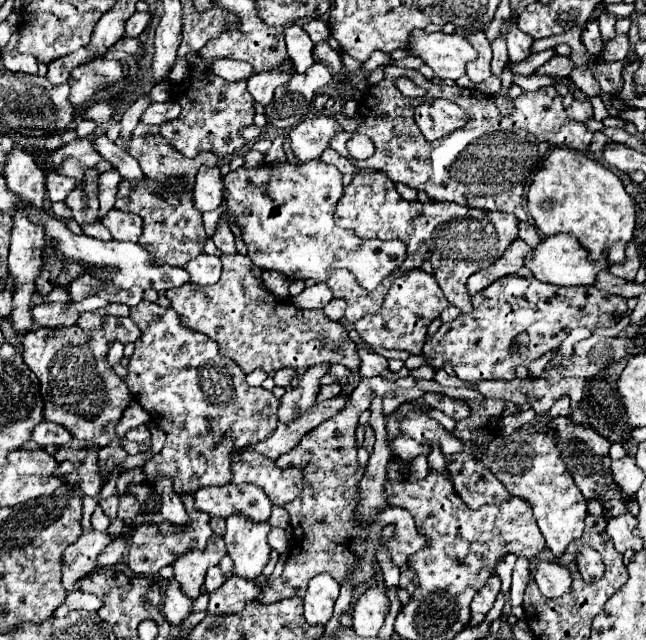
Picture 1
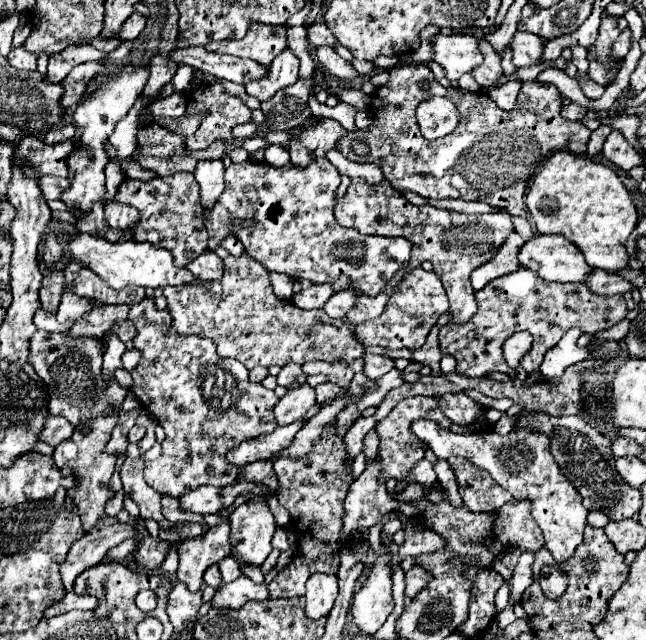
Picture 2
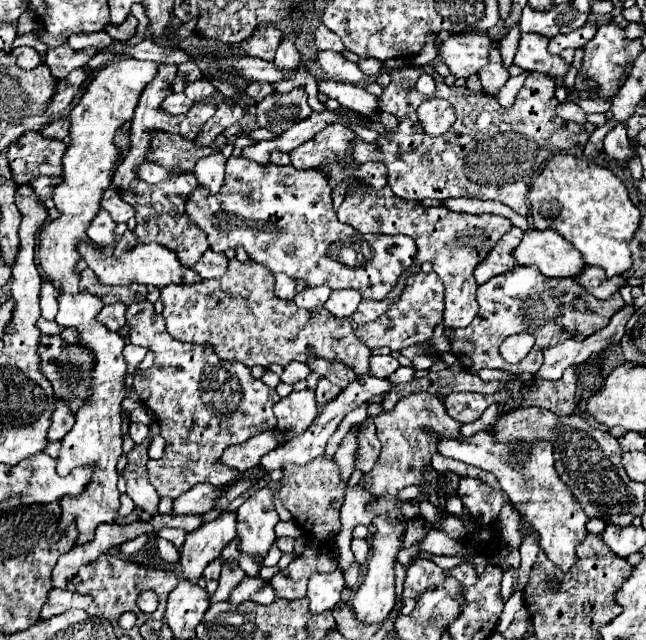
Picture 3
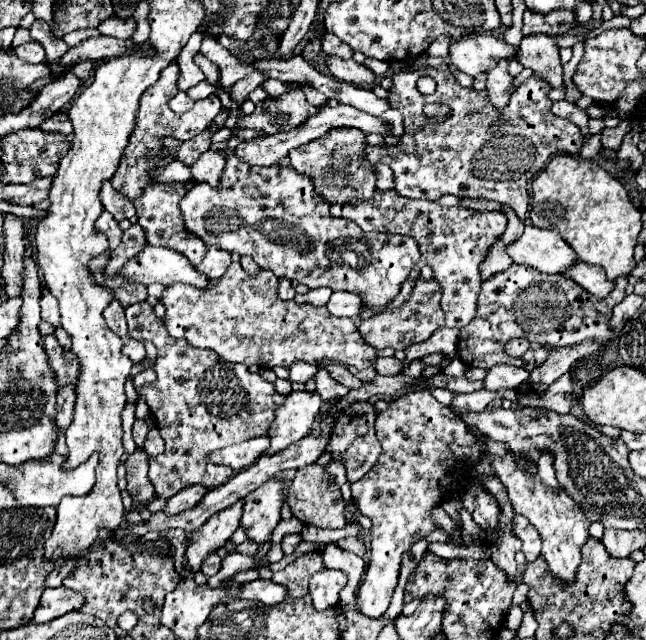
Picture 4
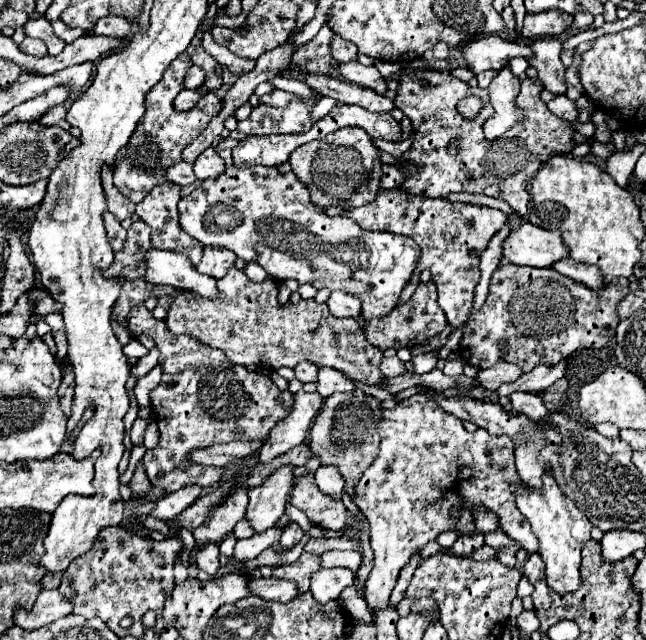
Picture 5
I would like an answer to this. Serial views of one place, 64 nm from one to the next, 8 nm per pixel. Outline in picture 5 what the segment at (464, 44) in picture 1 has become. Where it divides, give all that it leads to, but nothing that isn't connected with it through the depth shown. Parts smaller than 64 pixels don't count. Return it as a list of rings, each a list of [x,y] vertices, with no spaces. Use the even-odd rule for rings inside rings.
[[[496,34],[492,36],[480,36],[472,44],[468,44],[464,50],[464,58],[468,60],[468,68],[476,74],[484,70],[500,70],[508,64],[510,58],[516,56],[532,56],[532,48],[528,48],[526,42],[520,40],[504,40]]]

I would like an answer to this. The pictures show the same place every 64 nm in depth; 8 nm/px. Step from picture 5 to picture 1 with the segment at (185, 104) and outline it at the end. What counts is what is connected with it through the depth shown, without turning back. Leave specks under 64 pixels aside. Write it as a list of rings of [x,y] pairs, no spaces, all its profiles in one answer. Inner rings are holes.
[[[166,100],[162,104],[152,104],[150,108],[146,108],[140,120],[144,124],[164,124],[168,120],[176,120],[176,116],[180,116],[180,112],[182,112],[182,108],[180,108],[180,104],[176,104],[176,100]]]

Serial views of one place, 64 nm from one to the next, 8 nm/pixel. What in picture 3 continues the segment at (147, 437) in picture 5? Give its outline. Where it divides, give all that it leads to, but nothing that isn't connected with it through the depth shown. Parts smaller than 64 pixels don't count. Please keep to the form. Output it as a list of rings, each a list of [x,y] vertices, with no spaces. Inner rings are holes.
[[[160,434],[152,436],[152,442],[148,446],[148,456],[150,458],[160,458],[164,454],[164,438]]]

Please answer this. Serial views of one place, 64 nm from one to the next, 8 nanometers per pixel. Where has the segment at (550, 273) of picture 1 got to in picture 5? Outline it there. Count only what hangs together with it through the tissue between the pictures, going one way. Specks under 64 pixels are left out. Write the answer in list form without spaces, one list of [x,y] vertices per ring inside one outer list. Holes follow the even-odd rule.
[[[528,220],[510,230],[502,244],[502,252],[512,264],[536,268],[550,268],[556,260],[568,256],[568,248],[562,244],[558,230],[538,228]]]

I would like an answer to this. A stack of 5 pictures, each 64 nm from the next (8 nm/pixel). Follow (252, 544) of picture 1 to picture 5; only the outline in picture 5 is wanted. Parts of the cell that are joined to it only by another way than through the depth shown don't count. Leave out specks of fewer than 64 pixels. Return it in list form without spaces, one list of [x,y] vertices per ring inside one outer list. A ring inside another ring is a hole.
[[[286,464],[274,470],[260,486],[248,492],[250,502],[246,516],[256,532],[272,528],[276,520],[284,514],[284,504],[292,492],[294,484],[294,466]]]

